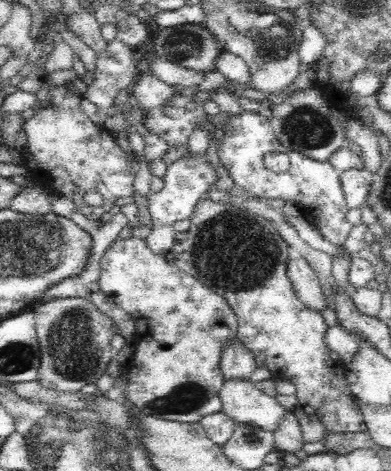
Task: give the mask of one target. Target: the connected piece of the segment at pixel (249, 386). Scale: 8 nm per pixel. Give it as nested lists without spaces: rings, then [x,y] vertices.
[[[229,379],[220,391],[221,413],[236,424],[251,424],[263,431],[279,429],[287,409],[275,397],[267,396],[248,379]]]

